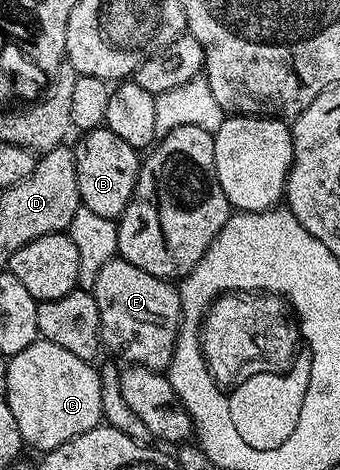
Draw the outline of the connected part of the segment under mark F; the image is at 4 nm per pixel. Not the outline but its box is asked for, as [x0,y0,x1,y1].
[93,257,183,372]

